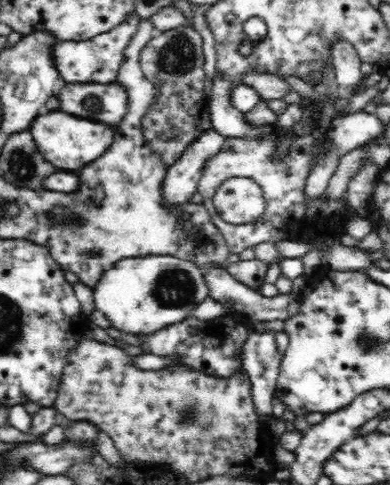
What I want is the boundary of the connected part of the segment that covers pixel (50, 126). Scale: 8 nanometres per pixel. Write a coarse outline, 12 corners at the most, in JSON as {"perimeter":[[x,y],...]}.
{"perimeter":[[42,111],[30,133],[59,171],[78,172],[119,127]]}

